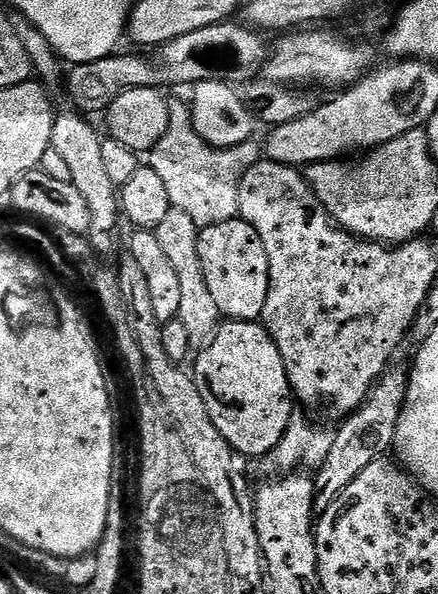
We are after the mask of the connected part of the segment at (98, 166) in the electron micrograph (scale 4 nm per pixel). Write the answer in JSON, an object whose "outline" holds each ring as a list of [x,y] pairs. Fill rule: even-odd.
{"outline":[[[71,108],[63,112],[55,113],[52,124],[52,140],[50,149],[53,157],[62,161],[65,177],[84,196],[90,213],[90,233],[88,239],[90,245],[98,254],[106,254],[113,248],[114,242],[110,239],[110,233],[120,223],[120,190],[112,184],[108,176],[108,168],[104,164],[104,148],[100,134],[94,131],[94,126],[89,117],[83,116],[77,109]]]}

